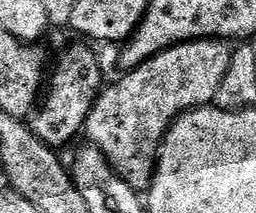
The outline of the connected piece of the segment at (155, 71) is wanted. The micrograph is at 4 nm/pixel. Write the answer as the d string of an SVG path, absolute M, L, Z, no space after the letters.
M188 41L163 50L138 69L128 70L110 89L109 86L102 88L85 120L85 129L93 137L117 137L113 145L117 152L115 168L125 182L138 191L150 184L155 168L155 146L182 113L216 102L219 83L223 83L232 58L230 42Z

